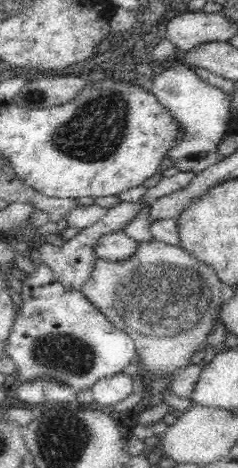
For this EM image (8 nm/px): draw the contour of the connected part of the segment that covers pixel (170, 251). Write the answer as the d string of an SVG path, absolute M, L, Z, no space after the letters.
M152 237L150 240L147 241L136 241L136 251L130 255L130 257L127 257L127 259L124 259L123 261L116 262L116 261L108 261L103 260L100 258L94 259L94 264L90 273L90 277L86 277L84 281L82 281L82 293L86 296L86 299L89 299L92 302L92 305L95 305L118 329L122 330L122 333L128 334L135 343L135 363L140 365L141 369L144 369L144 373L147 373L147 376L145 376L146 381L147 380L154 380L154 379L160 379L161 380L169 380L170 386L167 386L166 389L170 389L171 387L171 381L175 380L175 377L179 374L180 370L183 370L185 367L188 367L191 363L192 356L200 349L200 345L206 341L206 337L210 335L210 331L212 331L212 327L214 327L214 323L217 321L217 316L219 315L219 309L222 304L222 282L220 281L220 278L217 276L217 273L210 268L208 265L204 264L204 262L199 261L194 257L193 255L190 255L184 248L180 247L179 245L166 245L165 243L162 243L162 241L158 241L155 237Z

